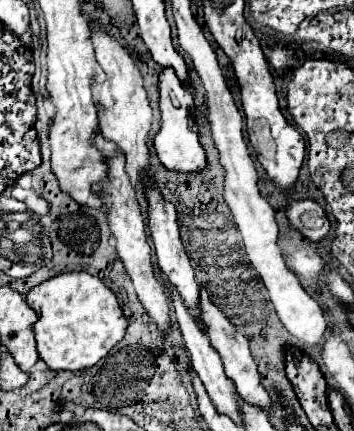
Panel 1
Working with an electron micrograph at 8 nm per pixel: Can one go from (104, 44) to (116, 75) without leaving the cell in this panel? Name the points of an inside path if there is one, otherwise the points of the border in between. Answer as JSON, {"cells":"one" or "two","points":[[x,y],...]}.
{"cells":"one","points":[[112,60]]}

